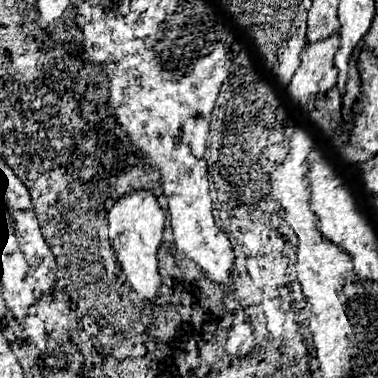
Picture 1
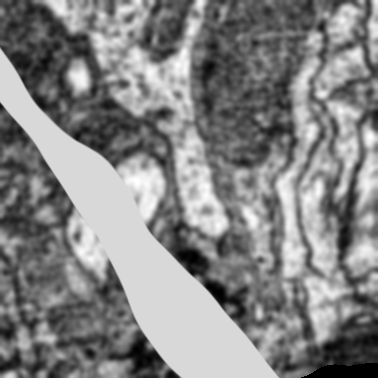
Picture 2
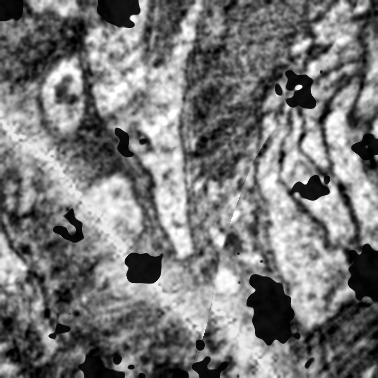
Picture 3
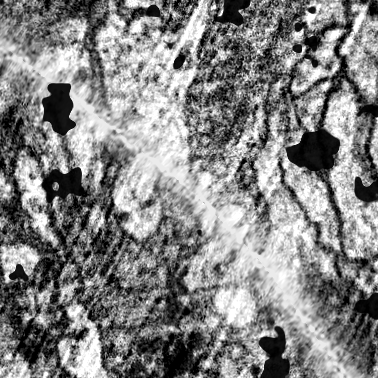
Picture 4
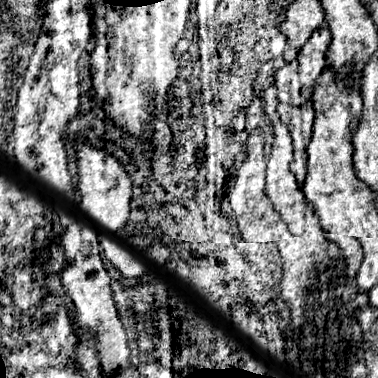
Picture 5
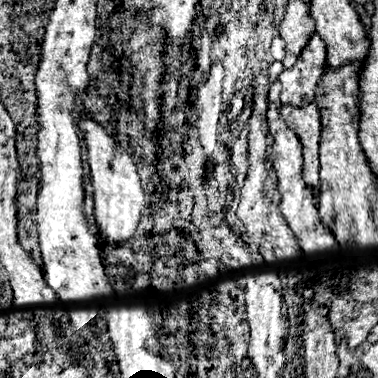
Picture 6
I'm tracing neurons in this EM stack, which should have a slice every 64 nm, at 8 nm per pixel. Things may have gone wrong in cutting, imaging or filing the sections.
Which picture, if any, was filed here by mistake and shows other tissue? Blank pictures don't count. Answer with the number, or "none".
none

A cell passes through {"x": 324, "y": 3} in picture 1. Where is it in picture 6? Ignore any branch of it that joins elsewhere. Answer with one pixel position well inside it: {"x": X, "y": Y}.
{"x": 298, "y": 25}

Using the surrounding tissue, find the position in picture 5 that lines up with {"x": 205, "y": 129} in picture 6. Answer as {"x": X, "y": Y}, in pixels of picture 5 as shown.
{"x": 200, "y": 114}

